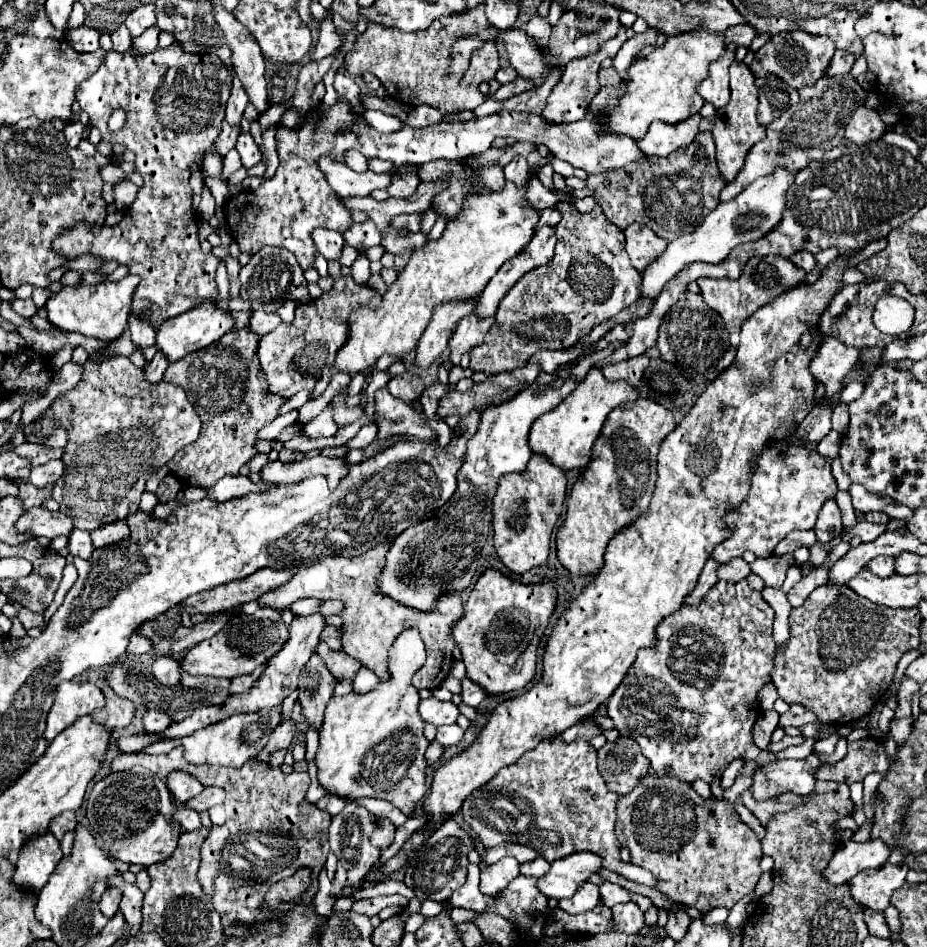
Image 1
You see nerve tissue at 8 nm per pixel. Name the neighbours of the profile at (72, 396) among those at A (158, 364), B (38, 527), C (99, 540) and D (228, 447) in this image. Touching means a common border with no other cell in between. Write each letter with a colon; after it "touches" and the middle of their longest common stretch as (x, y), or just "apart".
A: touches (148, 380)
B: touches (69, 516)
C: touches (107, 523)
D: touches (194, 409)

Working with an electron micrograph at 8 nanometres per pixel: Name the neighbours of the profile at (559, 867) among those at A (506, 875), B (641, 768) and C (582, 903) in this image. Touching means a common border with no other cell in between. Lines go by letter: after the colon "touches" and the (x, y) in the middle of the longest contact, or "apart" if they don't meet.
A: apart
B: apart
C: touches (575, 893)

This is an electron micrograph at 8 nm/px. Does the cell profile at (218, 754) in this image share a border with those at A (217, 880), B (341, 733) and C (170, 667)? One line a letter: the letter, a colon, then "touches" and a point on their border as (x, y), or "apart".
A: touches (211, 764)
B: apart
C: apart

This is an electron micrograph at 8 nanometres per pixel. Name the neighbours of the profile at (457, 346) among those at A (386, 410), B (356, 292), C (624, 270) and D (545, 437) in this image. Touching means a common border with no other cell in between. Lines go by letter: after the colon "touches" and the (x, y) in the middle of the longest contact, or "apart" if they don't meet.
A: apart
B: apart
C: touches (485, 337)
D: apart

